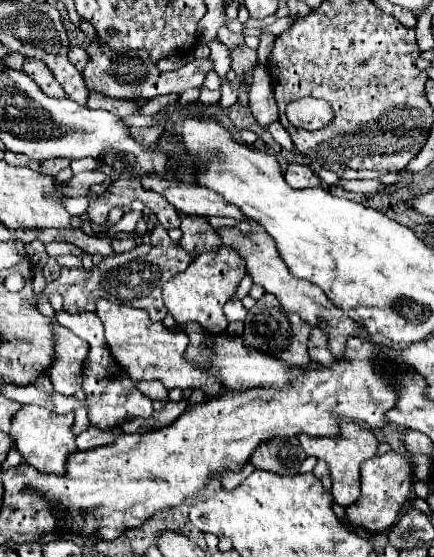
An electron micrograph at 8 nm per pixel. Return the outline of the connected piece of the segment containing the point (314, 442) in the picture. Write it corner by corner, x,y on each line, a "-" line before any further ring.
347,419
340,422
340,433
337,437
307,437
307,435
299,435
301,447
307,455
317,457
317,459
325,459
329,465
329,473
331,473
331,495
333,499
347,507
351,503
355,503
355,499
359,497
359,465
373,457
377,453
377,445
379,441
375,439
375,435
361,427
359,423
349,423

